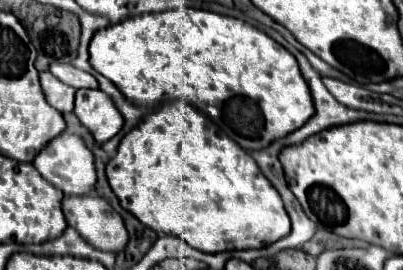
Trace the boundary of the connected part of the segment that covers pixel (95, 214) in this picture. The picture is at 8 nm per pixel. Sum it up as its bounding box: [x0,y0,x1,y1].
[63,196,129,252]

